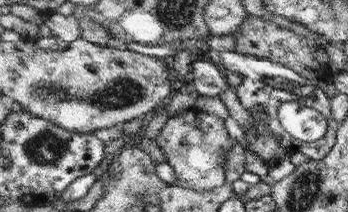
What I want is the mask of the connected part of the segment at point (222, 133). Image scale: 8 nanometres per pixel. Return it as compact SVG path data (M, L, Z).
M196 110L180 112L171 116L159 135L153 139L165 153L167 163L174 170L172 184L190 188L197 192L211 190L224 185L227 181L225 162L228 150L235 142L228 133L226 121L217 115Z

